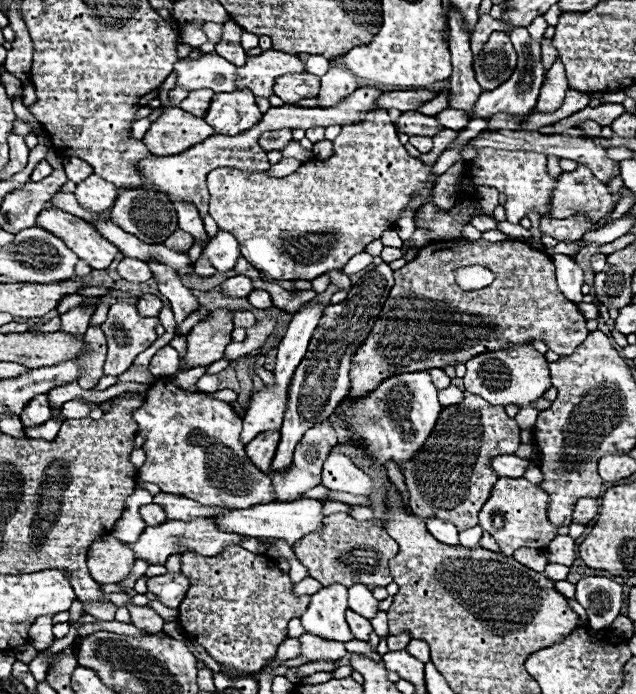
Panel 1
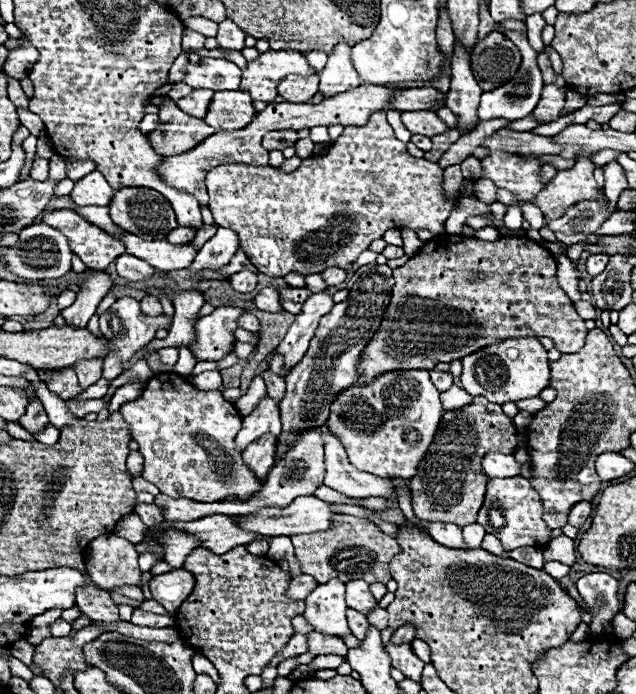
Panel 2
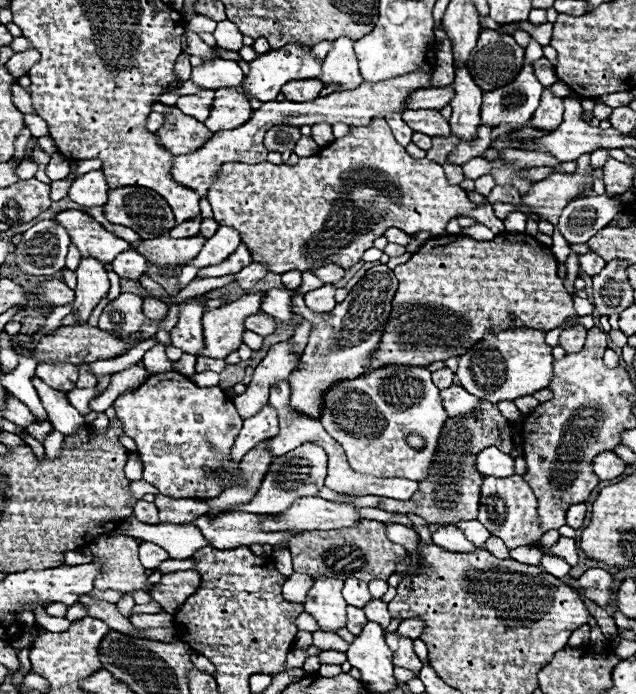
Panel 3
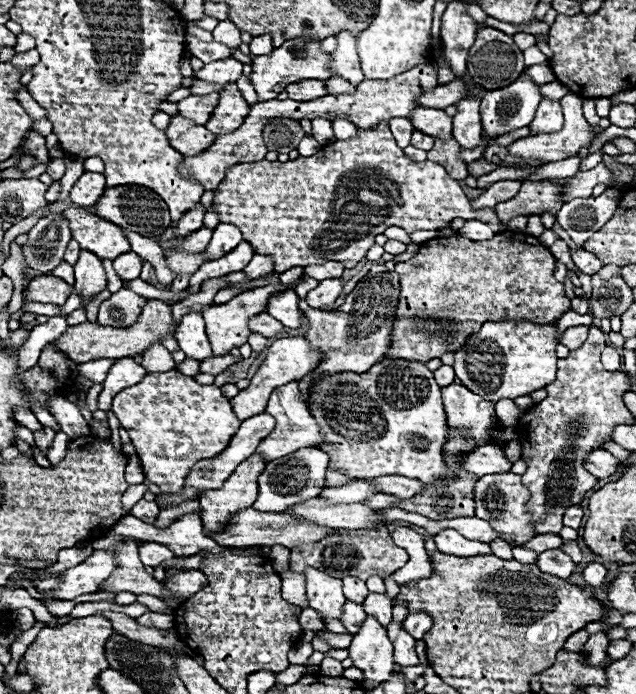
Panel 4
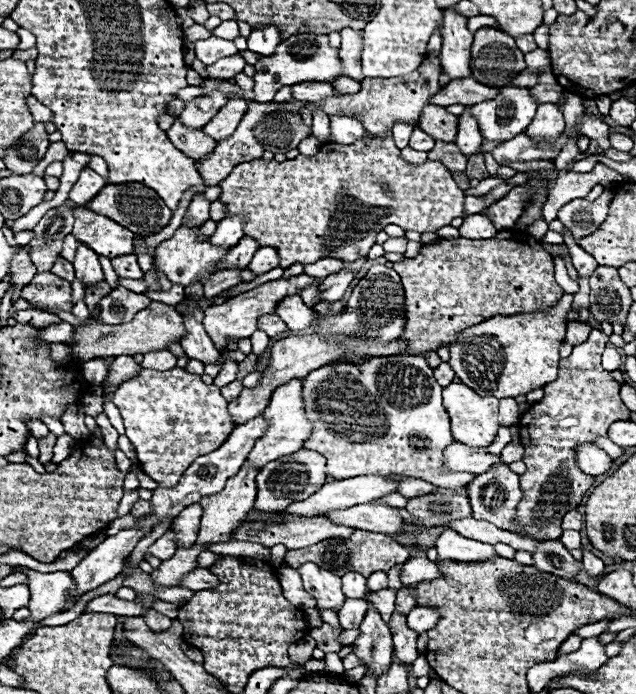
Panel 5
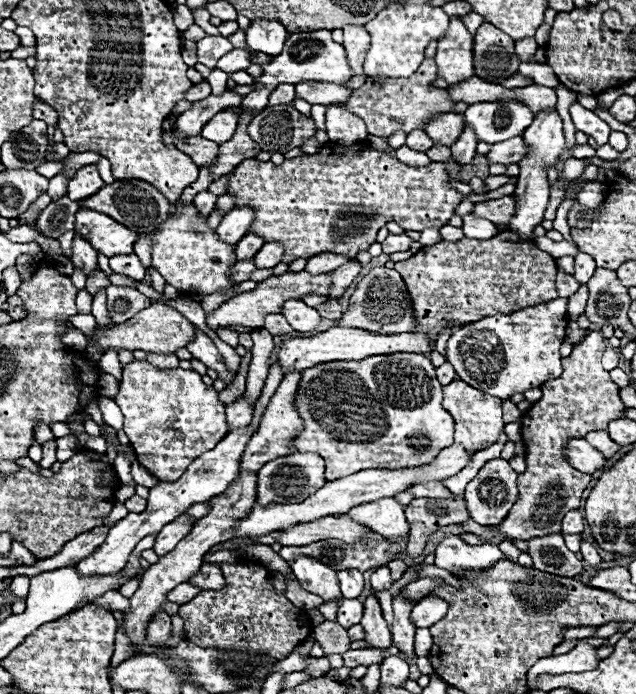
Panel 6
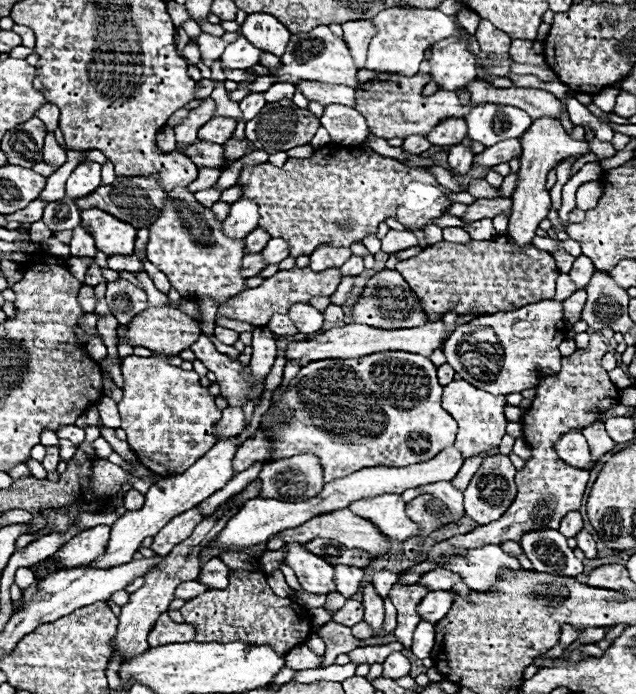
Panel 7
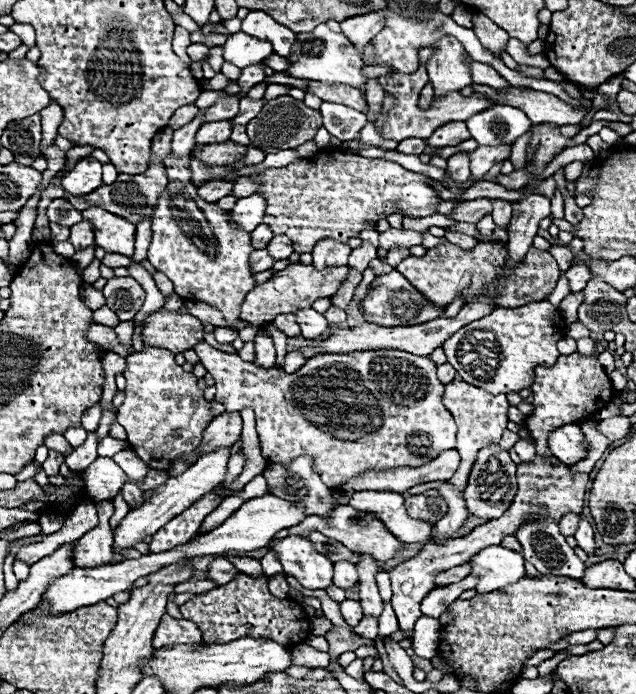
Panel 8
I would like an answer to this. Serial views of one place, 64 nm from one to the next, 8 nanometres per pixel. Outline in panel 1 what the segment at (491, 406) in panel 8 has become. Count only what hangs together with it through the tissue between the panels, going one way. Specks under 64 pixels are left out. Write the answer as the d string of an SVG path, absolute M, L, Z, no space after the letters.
M448 386L446 390L438 392L438 398L440 398L442 406L454 406L454 404L460 404L464 400L464 392L456 386Z

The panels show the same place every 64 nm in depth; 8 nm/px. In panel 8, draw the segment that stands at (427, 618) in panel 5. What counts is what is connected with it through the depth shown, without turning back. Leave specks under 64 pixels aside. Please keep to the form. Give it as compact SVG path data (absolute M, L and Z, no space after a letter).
M474 574L466 576L464 580L450 584L446 588L434 588L432 592L428 592L428 596L422 600L422 614L424 616L432 616L432 618L440 618L440 614L464 592L464 590L474 590L474 586L478 584L478 578Z

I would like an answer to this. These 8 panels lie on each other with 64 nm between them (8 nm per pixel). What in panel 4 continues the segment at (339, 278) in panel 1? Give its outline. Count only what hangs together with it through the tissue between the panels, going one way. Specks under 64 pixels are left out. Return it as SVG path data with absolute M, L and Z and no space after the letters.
M324 262L320 266L306 266L304 274L316 280L324 280L324 278L340 278L342 270L344 266L340 262Z

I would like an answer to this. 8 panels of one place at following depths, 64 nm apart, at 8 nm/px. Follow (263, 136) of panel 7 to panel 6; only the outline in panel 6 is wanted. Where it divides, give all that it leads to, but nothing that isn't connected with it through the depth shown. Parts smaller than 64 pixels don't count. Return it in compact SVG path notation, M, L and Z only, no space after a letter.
M292 104L266 106L248 124L248 136L266 152L286 154L288 150L302 146L314 134L314 120L298 112Z

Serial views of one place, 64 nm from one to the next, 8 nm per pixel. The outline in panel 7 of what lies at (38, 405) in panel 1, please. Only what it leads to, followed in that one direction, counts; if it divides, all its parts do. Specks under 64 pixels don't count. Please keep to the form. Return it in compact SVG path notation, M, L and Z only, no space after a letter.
M48 446L48 448L46 448L46 458L42 460L42 466L44 466L48 472L54 472L56 466L58 466L58 462L60 462L60 452L58 452L58 448Z

